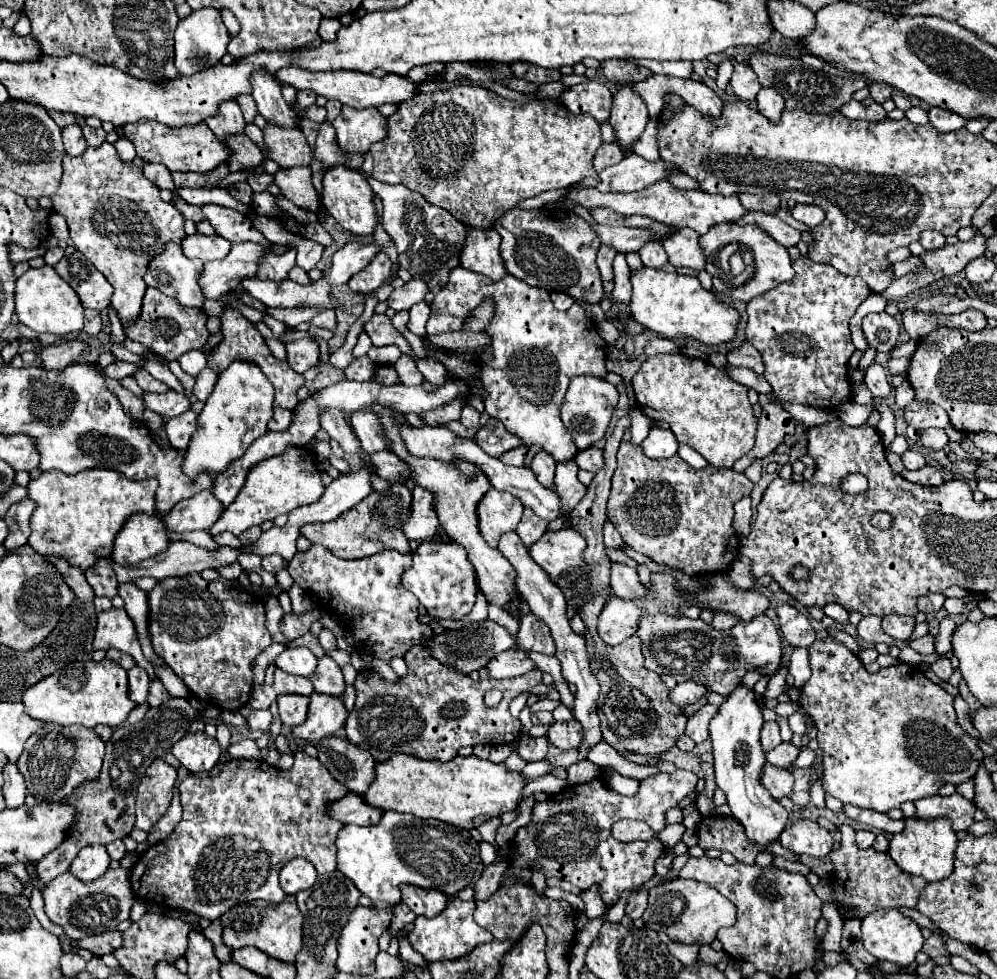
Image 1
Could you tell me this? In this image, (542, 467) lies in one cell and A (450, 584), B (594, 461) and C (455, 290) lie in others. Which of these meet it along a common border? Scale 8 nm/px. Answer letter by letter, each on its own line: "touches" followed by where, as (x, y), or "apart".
A: apart
B: apart
C: touches (550, 454)

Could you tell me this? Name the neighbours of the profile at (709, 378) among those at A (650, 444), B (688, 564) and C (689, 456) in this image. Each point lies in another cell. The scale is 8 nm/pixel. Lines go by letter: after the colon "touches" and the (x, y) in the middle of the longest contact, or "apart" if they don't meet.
A: touches (674, 435)
B: touches (720, 467)
C: touches (696, 450)

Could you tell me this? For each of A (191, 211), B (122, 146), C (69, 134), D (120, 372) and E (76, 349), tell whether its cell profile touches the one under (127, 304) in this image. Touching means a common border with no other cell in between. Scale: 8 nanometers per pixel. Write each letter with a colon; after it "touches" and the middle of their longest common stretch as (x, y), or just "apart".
A: touches (179, 210)
B: touches (119, 156)
C: touches (77, 155)
D: apart
E: apart

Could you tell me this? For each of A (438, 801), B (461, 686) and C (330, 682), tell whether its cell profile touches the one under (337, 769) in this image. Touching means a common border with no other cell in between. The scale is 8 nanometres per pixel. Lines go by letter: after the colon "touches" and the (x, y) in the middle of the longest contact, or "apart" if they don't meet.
A: touches (372, 780)
B: touches (362, 749)
C: apart

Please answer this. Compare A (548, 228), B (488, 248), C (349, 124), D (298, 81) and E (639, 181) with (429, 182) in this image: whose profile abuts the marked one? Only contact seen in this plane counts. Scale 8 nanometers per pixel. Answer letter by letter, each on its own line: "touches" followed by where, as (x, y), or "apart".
A: touches (502, 214)
B: touches (480, 228)
C: touches (384, 138)
D: touches (407, 99)
E: touches (587, 177)

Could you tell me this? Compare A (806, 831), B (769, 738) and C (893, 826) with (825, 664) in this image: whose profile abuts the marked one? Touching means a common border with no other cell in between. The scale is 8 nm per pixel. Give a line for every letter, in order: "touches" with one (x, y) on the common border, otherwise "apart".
A: apart
B: apart
C: touches (865, 808)

